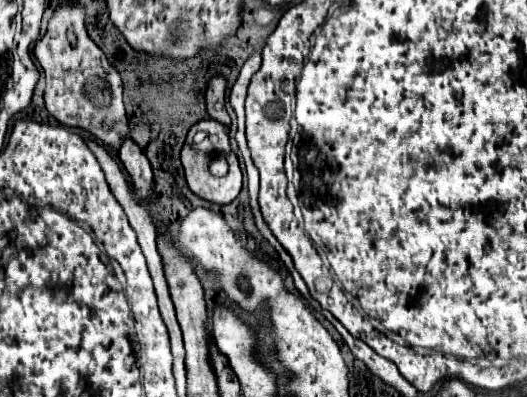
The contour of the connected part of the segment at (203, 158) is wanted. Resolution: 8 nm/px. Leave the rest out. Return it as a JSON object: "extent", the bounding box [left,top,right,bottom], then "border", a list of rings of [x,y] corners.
{"extent":[182,118,242,204],"border":[[[212,118],[200,120],[196,126],[192,126],[192,130],[186,136],[184,148],[182,148],[182,166],[184,166],[184,172],[186,172],[186,182],[196,196],[200,196],[208,202],[214,202],[214,204],[230,204],[240,194],[242,172],[240,172],[238,164],[230,164],[228,174],[222,176],[222,178],[216,178],[216,176],[210,174],[210,160],[218,154],[228,156],[230,152],[232,150],[230,150],[230,142],[228,142],[228,126],[224,126],[224,124],[220,124]]]}

